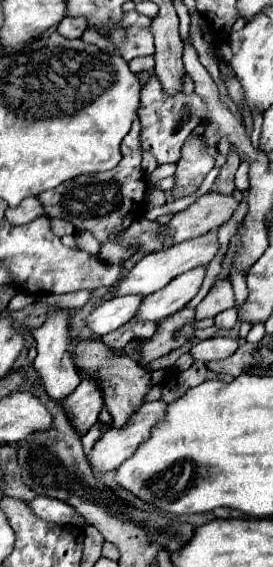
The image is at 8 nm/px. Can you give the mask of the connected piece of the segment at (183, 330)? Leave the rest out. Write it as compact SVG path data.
M180 309L176 315L166 317L152 339L144 341L140 347L140 357L144 363L168 355L172 349L178 349L188 343L194 333L194 309Z

